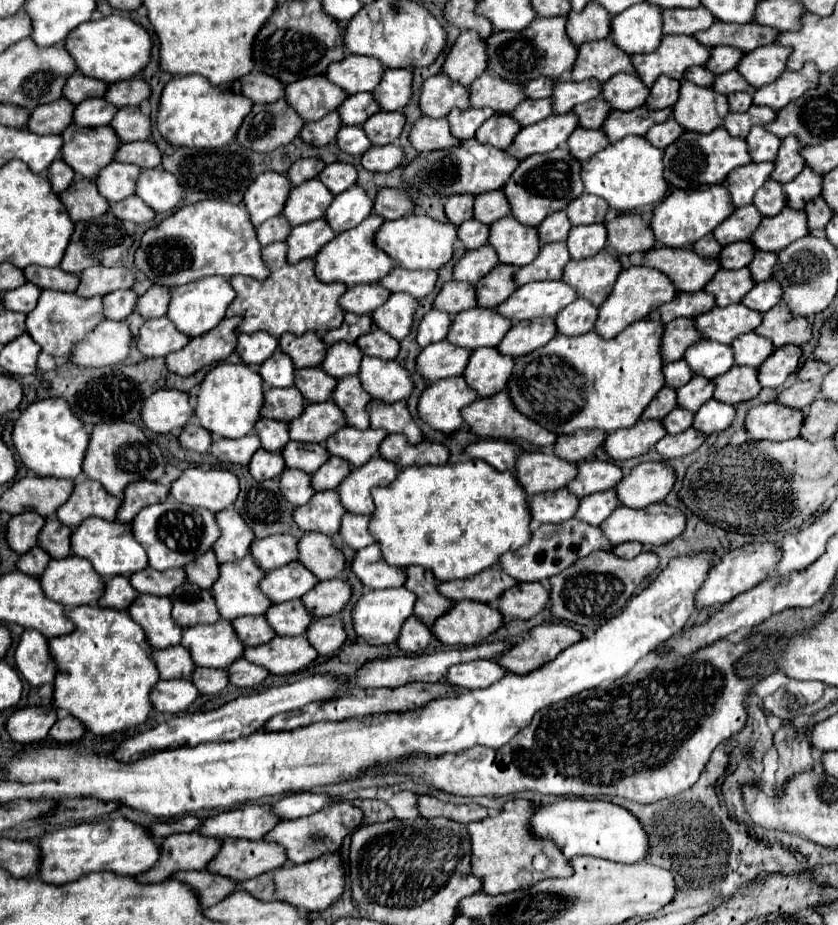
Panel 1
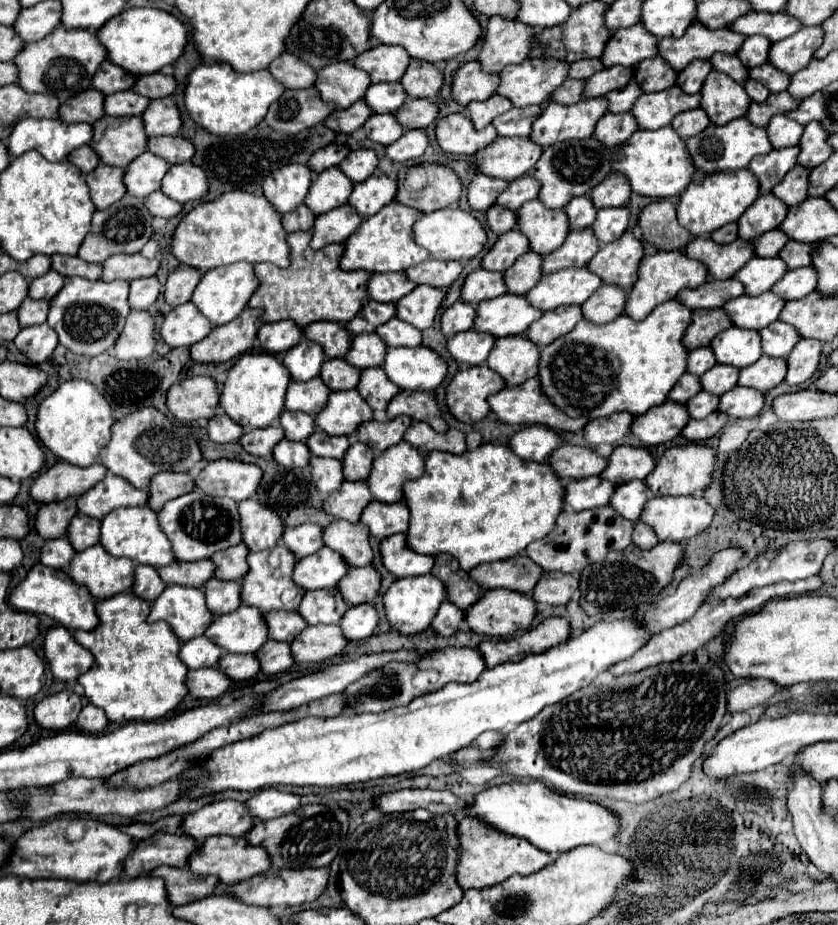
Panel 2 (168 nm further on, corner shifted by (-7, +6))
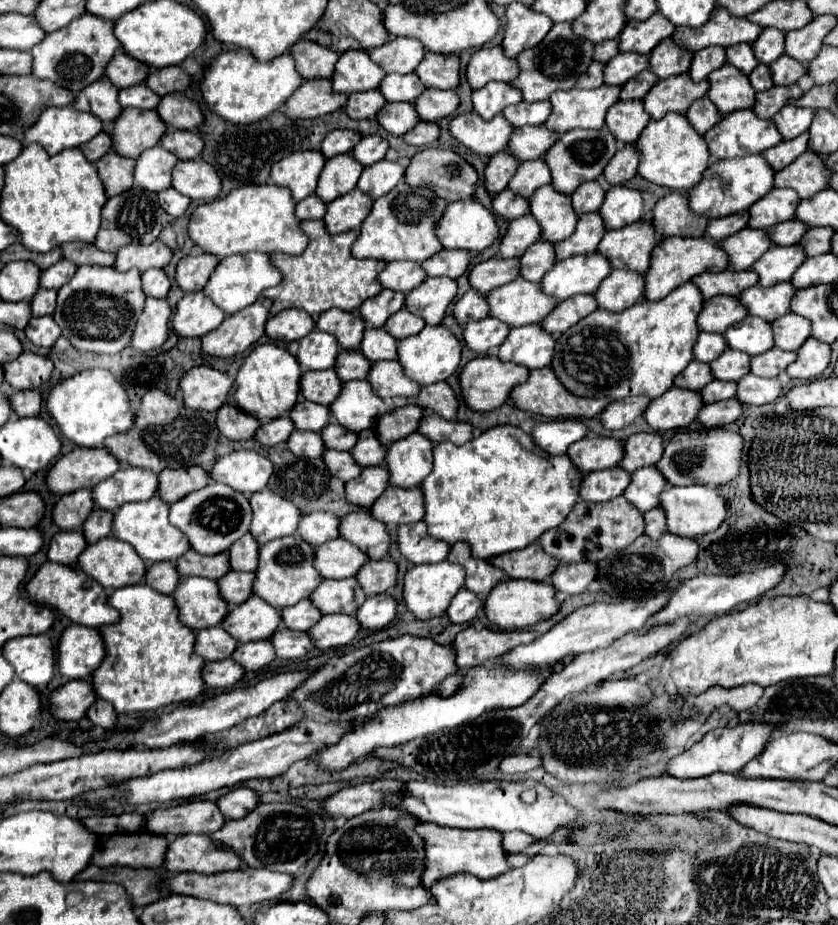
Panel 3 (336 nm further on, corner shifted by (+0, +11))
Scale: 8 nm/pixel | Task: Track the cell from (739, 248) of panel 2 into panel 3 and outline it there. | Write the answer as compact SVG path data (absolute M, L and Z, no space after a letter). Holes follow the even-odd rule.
M744 228L726 238L720 246L726 250L732 270L750 270L752 264L772 246L772 240L766 230Z

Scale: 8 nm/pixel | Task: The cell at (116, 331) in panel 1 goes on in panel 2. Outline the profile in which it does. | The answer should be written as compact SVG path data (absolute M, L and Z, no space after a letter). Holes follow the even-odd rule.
M131 311L121 337L113 345L111 355L117 359L145 359L153 353L155 347L155 333L153 333L153 319L147 311Z

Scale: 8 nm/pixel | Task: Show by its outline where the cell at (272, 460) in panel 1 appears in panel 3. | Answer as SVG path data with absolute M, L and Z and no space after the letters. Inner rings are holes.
M294 430L294 434L288 440L288 448L296 454L296 456L304 456L304 458L320 458L324 454L324 440L320 432L314 430Z

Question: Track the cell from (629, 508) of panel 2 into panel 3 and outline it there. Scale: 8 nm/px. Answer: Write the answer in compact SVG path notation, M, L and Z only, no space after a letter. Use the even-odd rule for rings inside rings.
M648 466L642 470L636 470L632 474L632 482L626 488L624 496L628 502L632 502L640 512L648 512L656 506L660 506L660 494L666 490L668 482L658 474L656 466Z

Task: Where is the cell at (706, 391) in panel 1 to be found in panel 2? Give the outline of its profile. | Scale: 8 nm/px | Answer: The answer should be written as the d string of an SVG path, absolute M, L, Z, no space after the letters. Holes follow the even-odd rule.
M715 365L701 377L703 391L709 391L711 395L723 395L725 391L733 389L737 385L739 369L731 365Z

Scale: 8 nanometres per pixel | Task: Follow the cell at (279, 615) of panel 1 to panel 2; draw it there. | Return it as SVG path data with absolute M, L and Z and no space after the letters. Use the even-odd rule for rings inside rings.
M331 587L307 591L301 599L297 613L307 621L307 625L319 625L319 623L339 623L345 609L347 609L345 601L337 593L337 589Z

